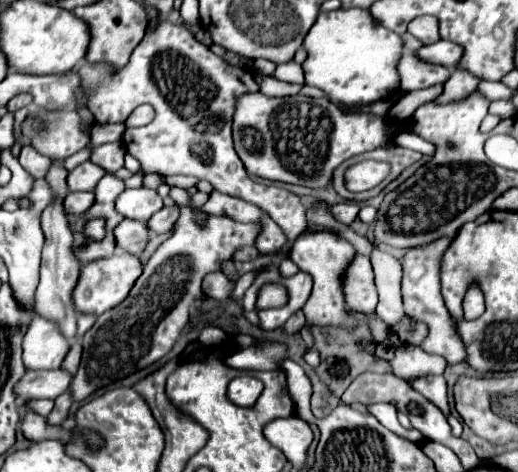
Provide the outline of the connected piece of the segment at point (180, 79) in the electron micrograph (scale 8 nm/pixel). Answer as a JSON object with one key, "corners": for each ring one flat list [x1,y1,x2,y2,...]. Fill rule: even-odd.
{"corners":[[162,21,158,29,148,33,134,49,122,71,110,73,108,65,82,61,78,73,82,77,82,89,86,89,86,105,94,113,96,123,106,123,106,119,128,119,128,115,144,103,154,107,156,117,152,123,126,129,122,137,126,151,140,161,146,173,158,173,162,177,192,175,210,181,220,193,258,205,282,227,288,243,282,245,276,255,288,257,292,243,308,225,300,199,286,189,252,181,232,147,230,125,234,101,246,91,258,91,252,69,228,65,182,29,182,25]]}

